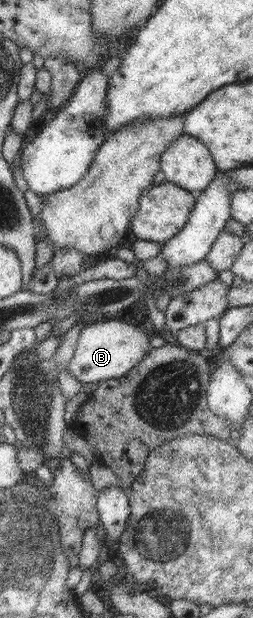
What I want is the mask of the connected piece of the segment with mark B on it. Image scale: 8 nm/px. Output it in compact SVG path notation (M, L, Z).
M123 319L97 320L81 331L68 370L82 384L121 378L145 359L151 350L149 340L151 340L152 335L156 334L158 334L156 331L150 332L145 329L144 325L129 324Z

